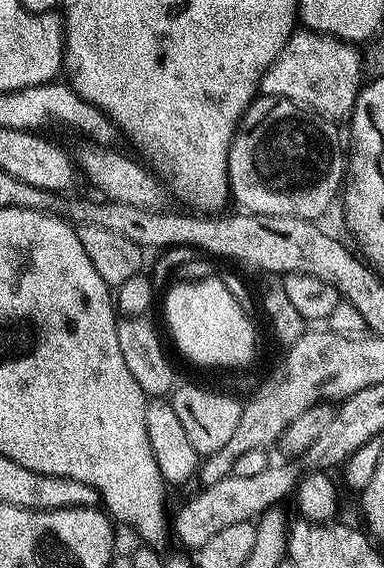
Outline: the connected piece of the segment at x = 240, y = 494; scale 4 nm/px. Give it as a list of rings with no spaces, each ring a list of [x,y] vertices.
[[[270,464],[264,471],[256,476],[243,477],[234,473],[228,474],[218,484],[210,484],[197,489],[197,494],[181,508],[170,522],[170,530],[184,546],[189,546],[192,552],[199,550],[214,532],[220,532],[222,528],[230,524],[242,524],[259,519],[266,510],[271,510],[277,505],[279,498],[284,498],[293,493],[298,481],[298,474],[295,474],[288,466],[276,466]]]

